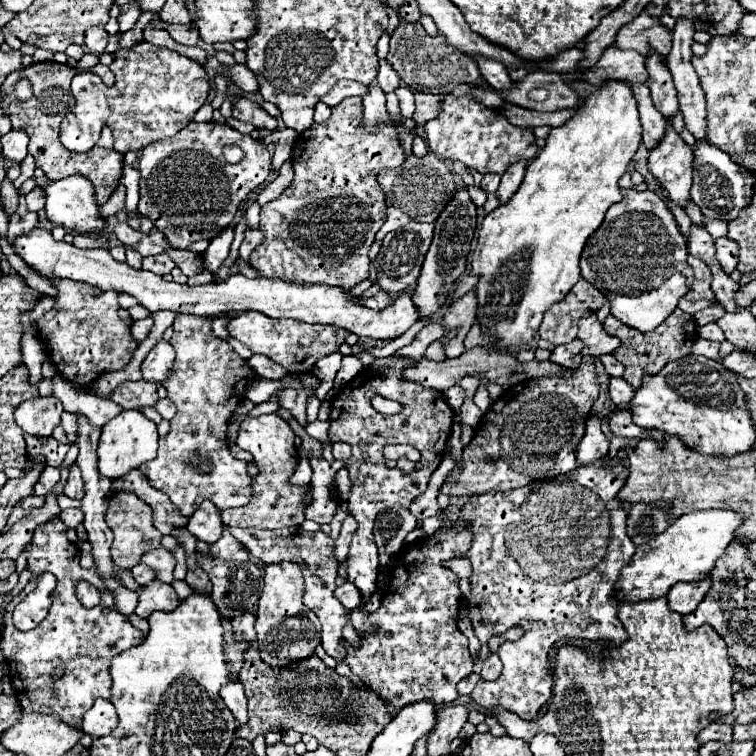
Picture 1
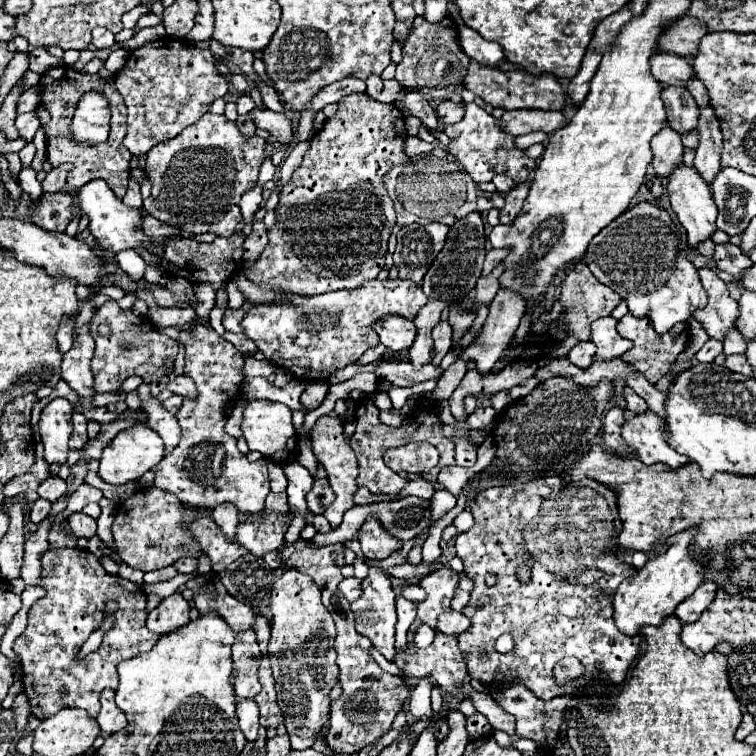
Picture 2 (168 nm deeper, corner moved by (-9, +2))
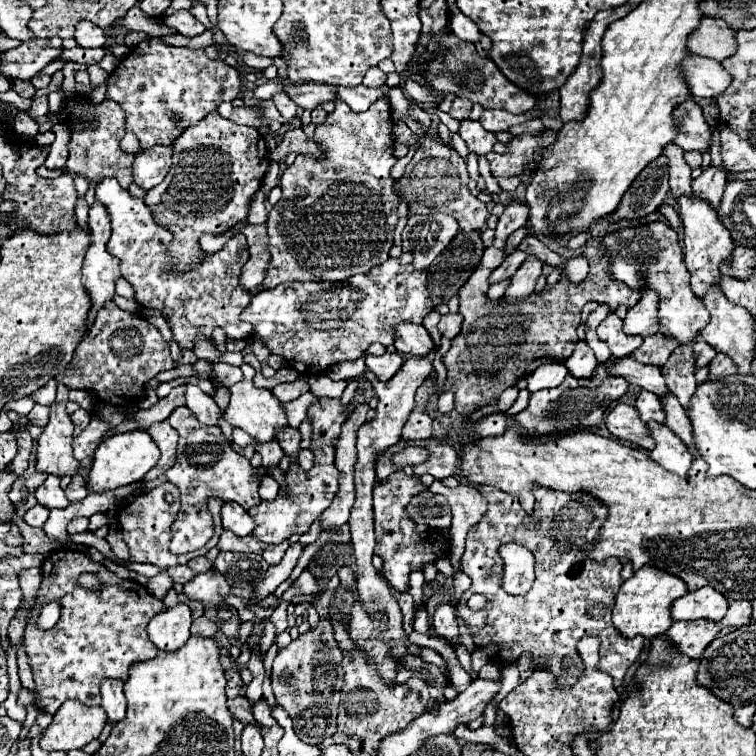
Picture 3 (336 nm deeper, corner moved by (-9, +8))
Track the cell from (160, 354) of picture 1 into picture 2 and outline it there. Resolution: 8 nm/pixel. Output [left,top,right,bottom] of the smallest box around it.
[168,375,196,399]

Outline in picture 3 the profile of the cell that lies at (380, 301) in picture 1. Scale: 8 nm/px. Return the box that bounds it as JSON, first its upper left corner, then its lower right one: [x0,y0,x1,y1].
[240,259,434,375]

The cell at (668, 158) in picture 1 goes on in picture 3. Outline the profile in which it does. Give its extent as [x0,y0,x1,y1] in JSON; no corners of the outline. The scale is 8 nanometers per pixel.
[678,195,734,297]

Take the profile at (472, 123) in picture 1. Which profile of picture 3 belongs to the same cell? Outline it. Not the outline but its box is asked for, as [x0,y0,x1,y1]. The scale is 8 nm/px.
[458,119,496,157]

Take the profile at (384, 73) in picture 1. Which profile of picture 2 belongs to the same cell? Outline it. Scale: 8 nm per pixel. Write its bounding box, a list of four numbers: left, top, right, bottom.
[376,79,402,103]

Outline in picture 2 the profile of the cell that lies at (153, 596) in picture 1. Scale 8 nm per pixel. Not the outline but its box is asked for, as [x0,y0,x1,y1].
[146,593,190,637]

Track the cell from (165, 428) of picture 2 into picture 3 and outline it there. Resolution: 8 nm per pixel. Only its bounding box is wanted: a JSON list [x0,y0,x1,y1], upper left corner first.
[144,421,178,483]

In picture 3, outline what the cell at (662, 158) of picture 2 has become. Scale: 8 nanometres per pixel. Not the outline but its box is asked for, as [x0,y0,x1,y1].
[664,143,692,197]

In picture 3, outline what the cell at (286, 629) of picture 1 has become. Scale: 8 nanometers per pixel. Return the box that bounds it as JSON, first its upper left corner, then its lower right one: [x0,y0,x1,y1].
[272,619,342,745]

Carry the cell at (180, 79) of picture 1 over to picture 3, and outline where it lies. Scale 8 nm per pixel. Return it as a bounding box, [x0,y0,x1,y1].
[106,37,240,149]

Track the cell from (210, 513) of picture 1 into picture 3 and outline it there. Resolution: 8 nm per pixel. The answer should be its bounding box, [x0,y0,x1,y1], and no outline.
[222,501,254,535]

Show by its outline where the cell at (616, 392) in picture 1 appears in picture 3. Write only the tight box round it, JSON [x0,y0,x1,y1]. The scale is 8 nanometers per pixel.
[636,391,662,423]

